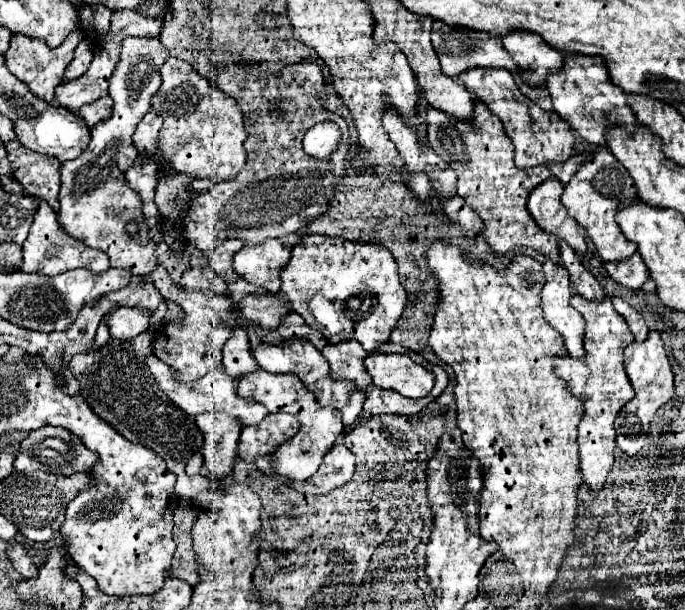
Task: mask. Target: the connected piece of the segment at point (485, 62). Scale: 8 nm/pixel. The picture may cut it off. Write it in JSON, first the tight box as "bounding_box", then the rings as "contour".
{"bounding_box":[432,22,502,78],"contour":[[[438,22],[432,26],[432,46],[442,64],[442,72],[450,78],[456,78],[460,72],[474,66],[492,66],[492,62],[494,66],[502,66],[502,46],[496,42],[502,42],[502,38],[490,36],[488,32],[466,32],[464,28],[446,28],[446,24]]]}

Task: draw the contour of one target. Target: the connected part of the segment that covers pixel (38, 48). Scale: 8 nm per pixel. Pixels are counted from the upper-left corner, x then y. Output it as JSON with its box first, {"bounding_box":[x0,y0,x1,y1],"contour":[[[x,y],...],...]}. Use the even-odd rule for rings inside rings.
{"bounding_box":[6,32,80,104],"contour":[[[72,32],[58,48],[48,48],[46,42],[38,40],[38,38],[28,38],[26,34],[14,34],[12,40],[10,40],[10,48],[6,52],[6,66],[8,70],[18,78],[22,80],[36,96],[44,98],[48,104],[54,102],[54,90],[56,86],[60,84],[62,80],[62,74],[66,70],[66,66],[72,62],[74,58],[74,50],[80,42],[80,34],[78,32]]]}

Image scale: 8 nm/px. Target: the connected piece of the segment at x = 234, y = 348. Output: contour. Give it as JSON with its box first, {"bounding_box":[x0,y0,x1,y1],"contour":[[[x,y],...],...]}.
{"bounding_box":[224,328,258,378],"contour":[[[234,328],[234,336],[224,346],[224,370],[230,372],[230,376],[242,378],[244,374],[250,374],[256,366],[258,364],[250,352],[246,330]]]}

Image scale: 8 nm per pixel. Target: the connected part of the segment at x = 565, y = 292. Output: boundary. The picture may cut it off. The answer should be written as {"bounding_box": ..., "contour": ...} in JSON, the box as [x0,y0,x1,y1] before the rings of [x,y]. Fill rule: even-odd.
{"bounding_box":[542,260,584,358],"contour":[[[548,260],[544,264],[546,284],[542,290],[542,310],[546,322],[552,324],[566,340],[566,348],[574,358],[582,358],[584,352],[584,320],[582,314],[570,306],[570,280],[568,272],[560,264]]]}

